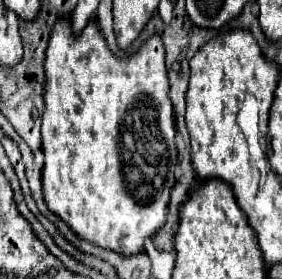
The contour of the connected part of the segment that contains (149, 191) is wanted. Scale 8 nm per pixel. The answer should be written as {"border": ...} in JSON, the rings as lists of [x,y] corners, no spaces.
{"border":[[[62,17],[56,21],[52,27],[52,35],[48,41],[46,49],[46,61],[44,61],[44,75],[46,75],[46,89],[44,89],[44,113],[42,113],[42,151],[44,151],[44,169],[42,169],[42,185],[44,185],[44,201],[52,213],[56,213],[62,221],[70,225],[70,229],[82,239],[90,239],[92,243],[98,243],[100,247],[110,247],[112,251],[122,251],[122,253],[134,253],[134,251],[144,251],[144,241],[150,239],[164,223],[166,223],[166,207],[170,199],[170,189],[176,183],[176,163],[178,163],[178,151],[174,143],[176,127],[172,131],[172,121],[174,121],[174,107],[168,97],[170,85],[168,85],[168,71],[166,71],[166,53],[162,45],[162,37],[154,33],[148,37],[142,47],[130,55],[130,57],[118,57],[110,51],[106,37],[102,35],[98,21],[92,19],[80,33],[74,33],[70,27],[70,19]]]}

